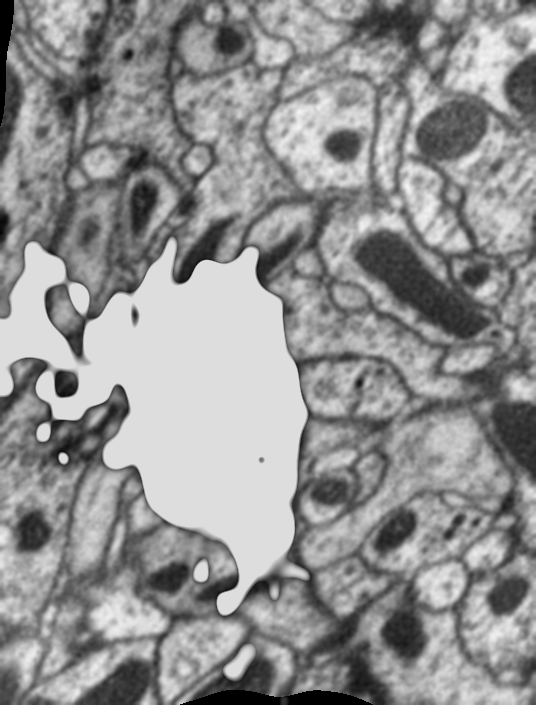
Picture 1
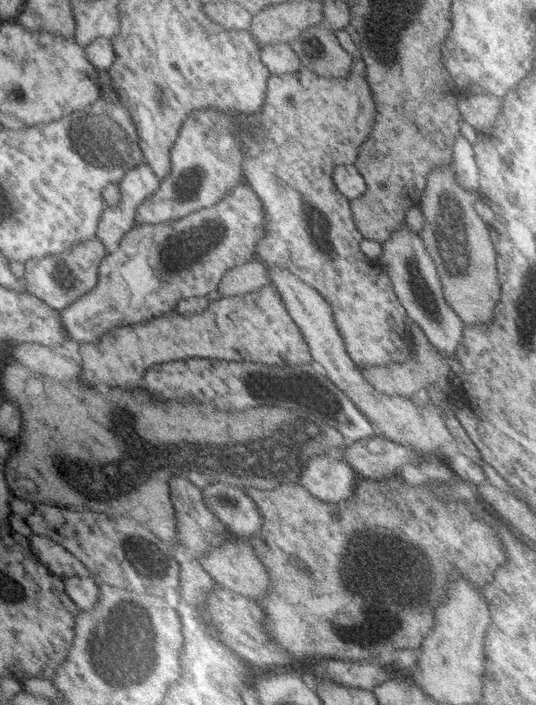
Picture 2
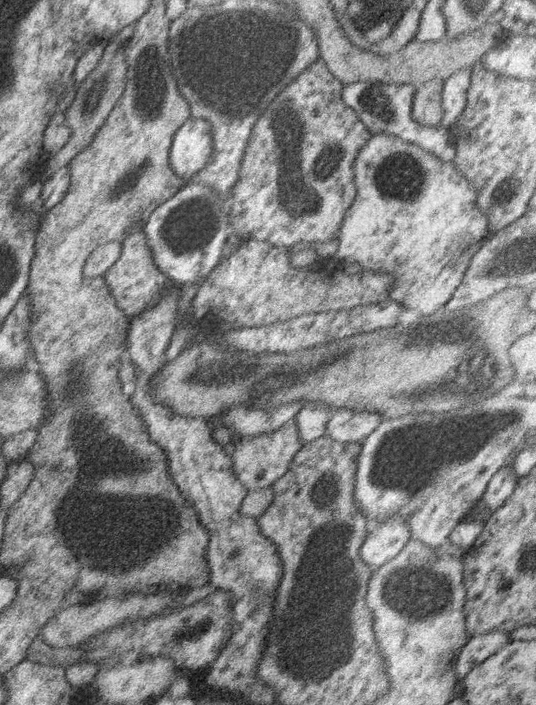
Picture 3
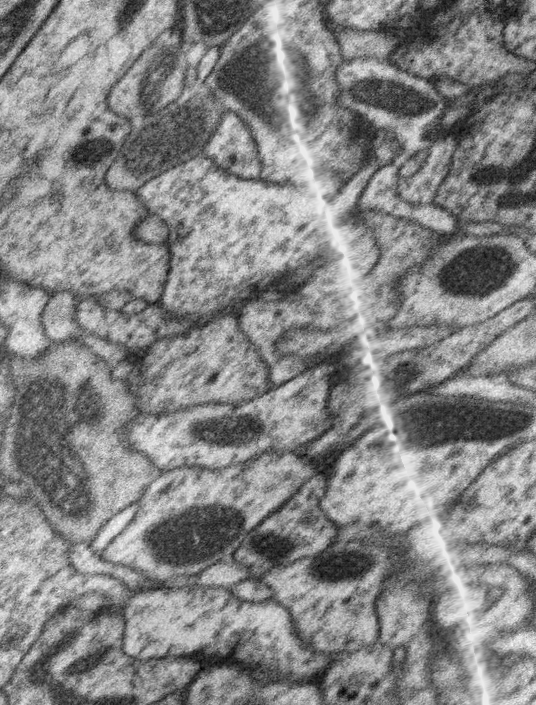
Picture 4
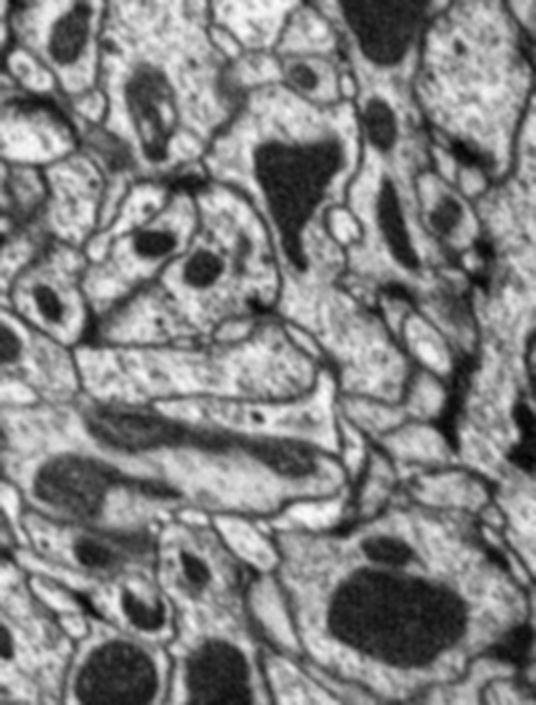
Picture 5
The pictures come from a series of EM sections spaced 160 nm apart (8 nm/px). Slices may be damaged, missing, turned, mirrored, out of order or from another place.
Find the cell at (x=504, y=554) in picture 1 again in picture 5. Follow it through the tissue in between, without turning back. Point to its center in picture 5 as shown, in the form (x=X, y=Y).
(x=59, y=599)

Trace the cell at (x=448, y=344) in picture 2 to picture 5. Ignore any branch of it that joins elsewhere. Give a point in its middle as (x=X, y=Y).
(x=422, y=340)

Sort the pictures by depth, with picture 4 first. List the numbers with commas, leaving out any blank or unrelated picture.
4, 3, 5, 2, 1

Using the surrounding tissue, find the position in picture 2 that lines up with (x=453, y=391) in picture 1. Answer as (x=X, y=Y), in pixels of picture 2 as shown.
(x=95, y=406)

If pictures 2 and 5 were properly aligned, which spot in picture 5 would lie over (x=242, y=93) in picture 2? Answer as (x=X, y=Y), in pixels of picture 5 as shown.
(x=245, y=140)

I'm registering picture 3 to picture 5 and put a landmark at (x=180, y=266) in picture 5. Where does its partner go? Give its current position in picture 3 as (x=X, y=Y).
(x=344, y=187)

